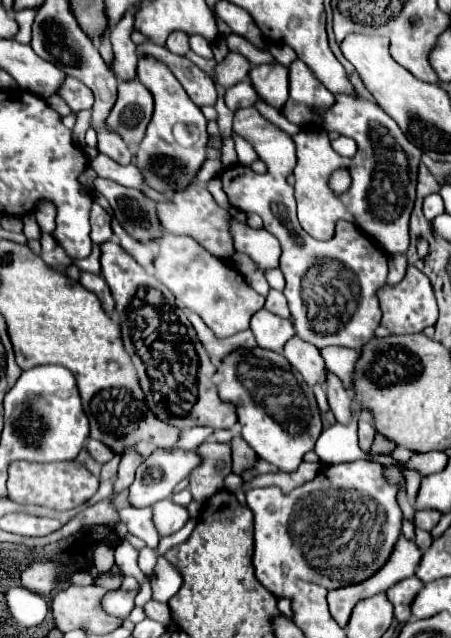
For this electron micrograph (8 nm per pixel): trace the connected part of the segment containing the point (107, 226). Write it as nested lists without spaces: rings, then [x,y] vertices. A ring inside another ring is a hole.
[[[93,202],[90,213],[91,241],[95,245],[101,245],[113,237],[111,228],[112,217],[97,203]],[[109,218],[109,223],[108,223]]]

